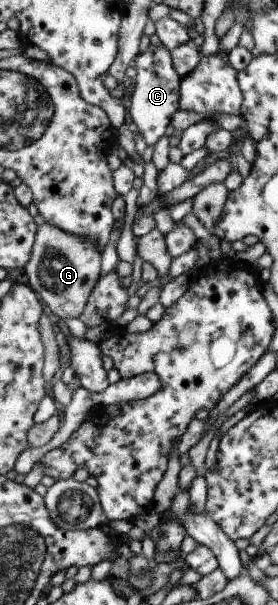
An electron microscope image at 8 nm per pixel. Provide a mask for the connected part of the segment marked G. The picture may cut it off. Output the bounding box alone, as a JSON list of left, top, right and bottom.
[25,222,102,322]

